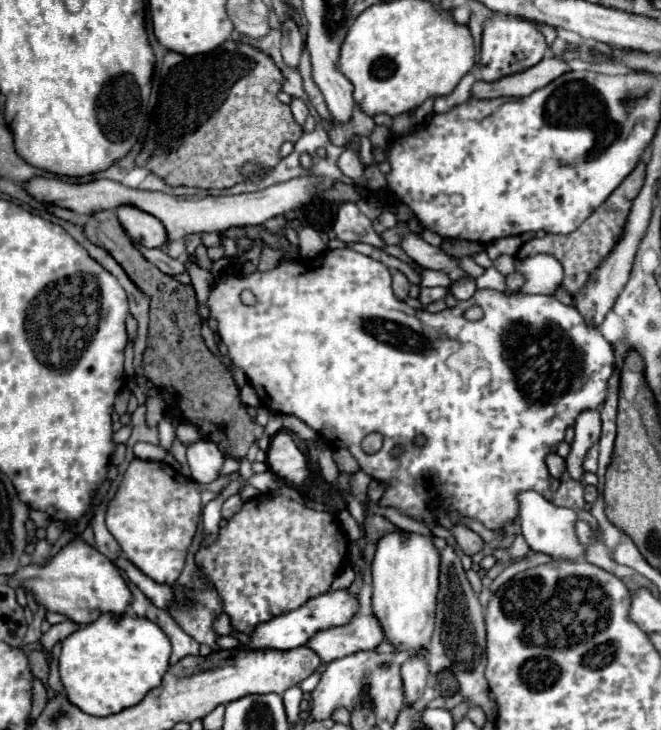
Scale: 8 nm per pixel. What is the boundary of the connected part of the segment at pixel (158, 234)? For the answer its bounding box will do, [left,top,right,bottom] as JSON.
[116,206,168,248]

